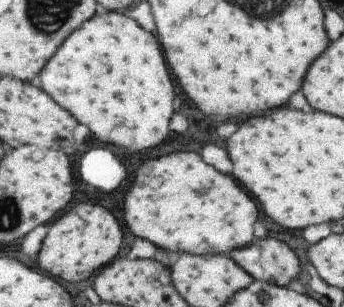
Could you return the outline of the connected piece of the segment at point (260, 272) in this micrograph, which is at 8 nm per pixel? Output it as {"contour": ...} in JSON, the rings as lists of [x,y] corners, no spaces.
{"contour":[[[268,236],[258,238],[258,242],[252,242],[250,246],[232,250],[231,259],[244,269],[254,280],[275,284],[286,288],[292,280],[300,280],[300,265],[294,252],[282,241]]]}

